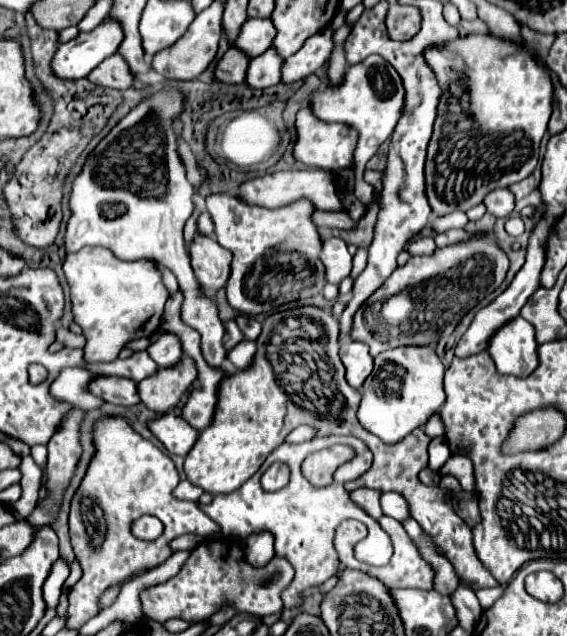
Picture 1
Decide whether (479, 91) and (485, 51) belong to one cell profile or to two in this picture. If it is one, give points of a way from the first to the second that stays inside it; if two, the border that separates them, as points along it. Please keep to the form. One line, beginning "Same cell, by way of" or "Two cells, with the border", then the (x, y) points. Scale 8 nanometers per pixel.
Same cell, by way of (479, 71)

